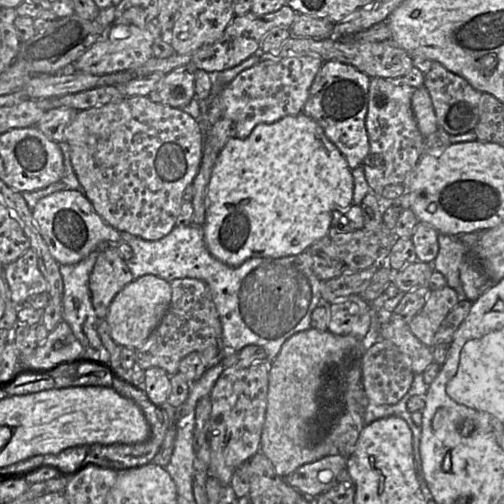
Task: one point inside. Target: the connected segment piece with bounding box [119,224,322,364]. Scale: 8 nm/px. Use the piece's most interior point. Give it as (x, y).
(264, 301)

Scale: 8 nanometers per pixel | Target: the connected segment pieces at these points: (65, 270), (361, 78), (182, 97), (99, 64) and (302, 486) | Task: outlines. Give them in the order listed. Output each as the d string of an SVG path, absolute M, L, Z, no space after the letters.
M102 242L80 262L76 264L59 265L60 274L64 283L62 319L67 322L73 334L83 346L85 356L106 362L109 362L110 354L102 344L98 334L98 317L94 311L91 301L89 277L98 255L110 245L111 244L109 242Z
M331 60L323 63L311 85L303 113L315 120L338 148L352 170L362 165L369 152L365 124L370 77L350 64Z
M192 63L178 67L165 75L161 85L148 97L155 103L182 109L195 96L195 74L198 68Z
M157 20L150 22L144 28L123 24L113 25L110 28L110 30L107 28L90 49L73 63L72 67L76 72L106 75L121 71L134 71L153 57L153 43L162 36Z
M328 455L306 463L285 476L287 483L306 497L318 497L328 491L338 475L347 469L347 456Z

